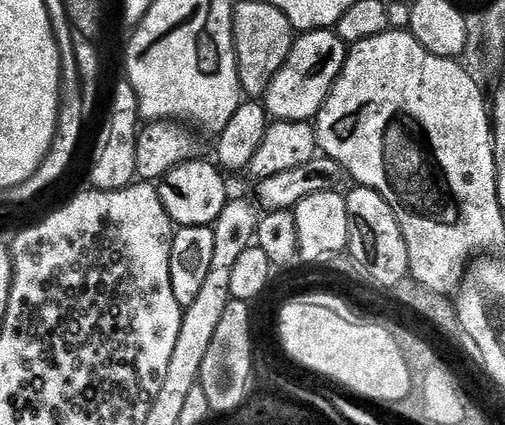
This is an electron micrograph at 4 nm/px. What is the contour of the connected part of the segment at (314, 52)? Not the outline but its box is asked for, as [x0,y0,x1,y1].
[262,30,348,122]

